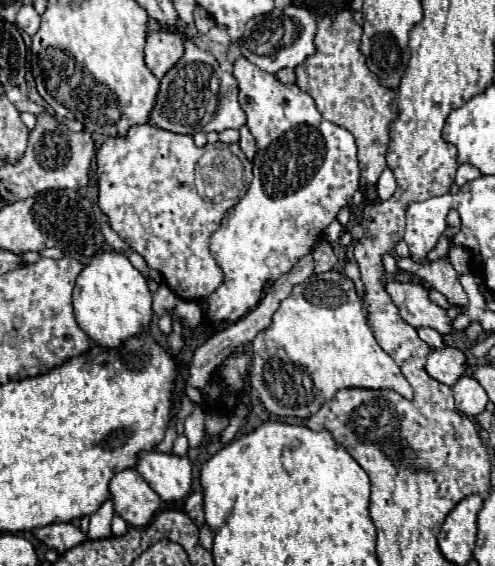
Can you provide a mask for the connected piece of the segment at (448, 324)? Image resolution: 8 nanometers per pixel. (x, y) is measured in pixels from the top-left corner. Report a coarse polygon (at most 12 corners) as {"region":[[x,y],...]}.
{"region":[[388,281],[386,291],[414,327],[454,333],[446,309],[422,283]]}

